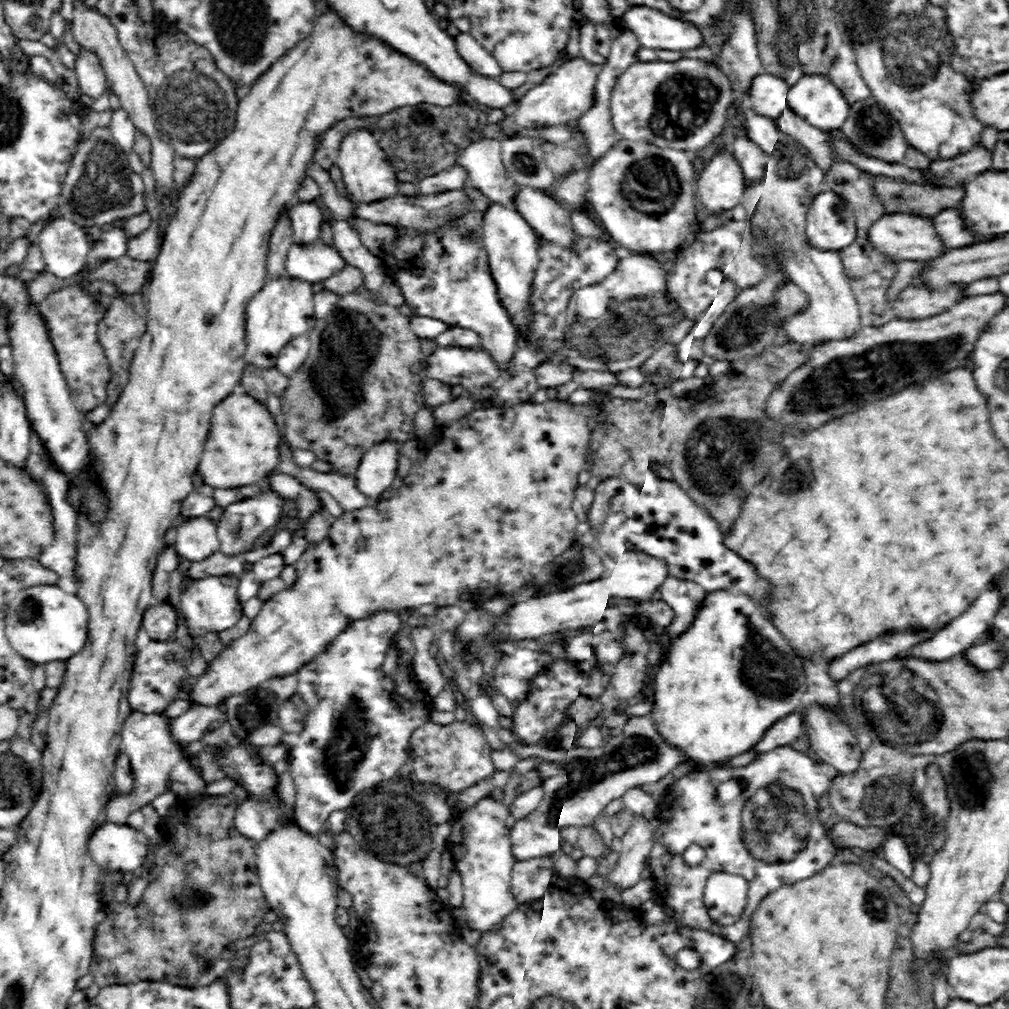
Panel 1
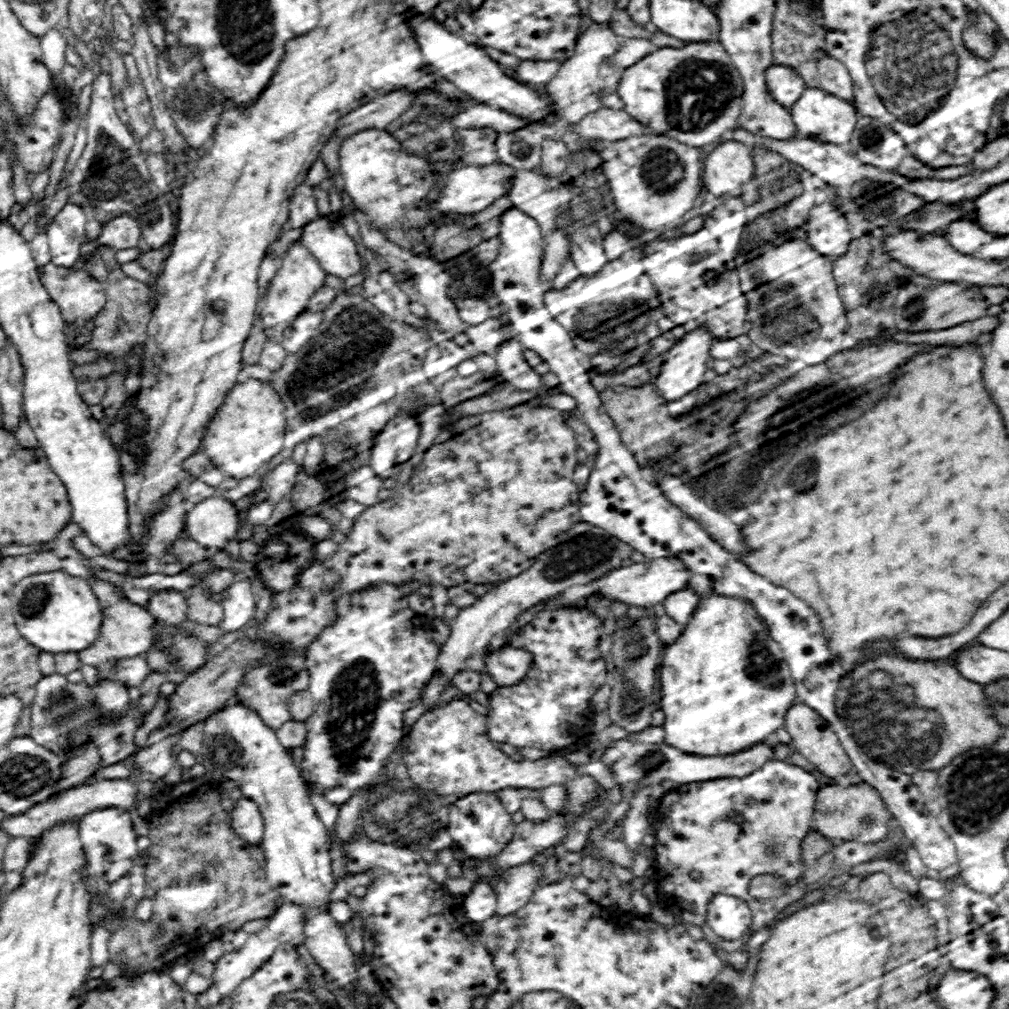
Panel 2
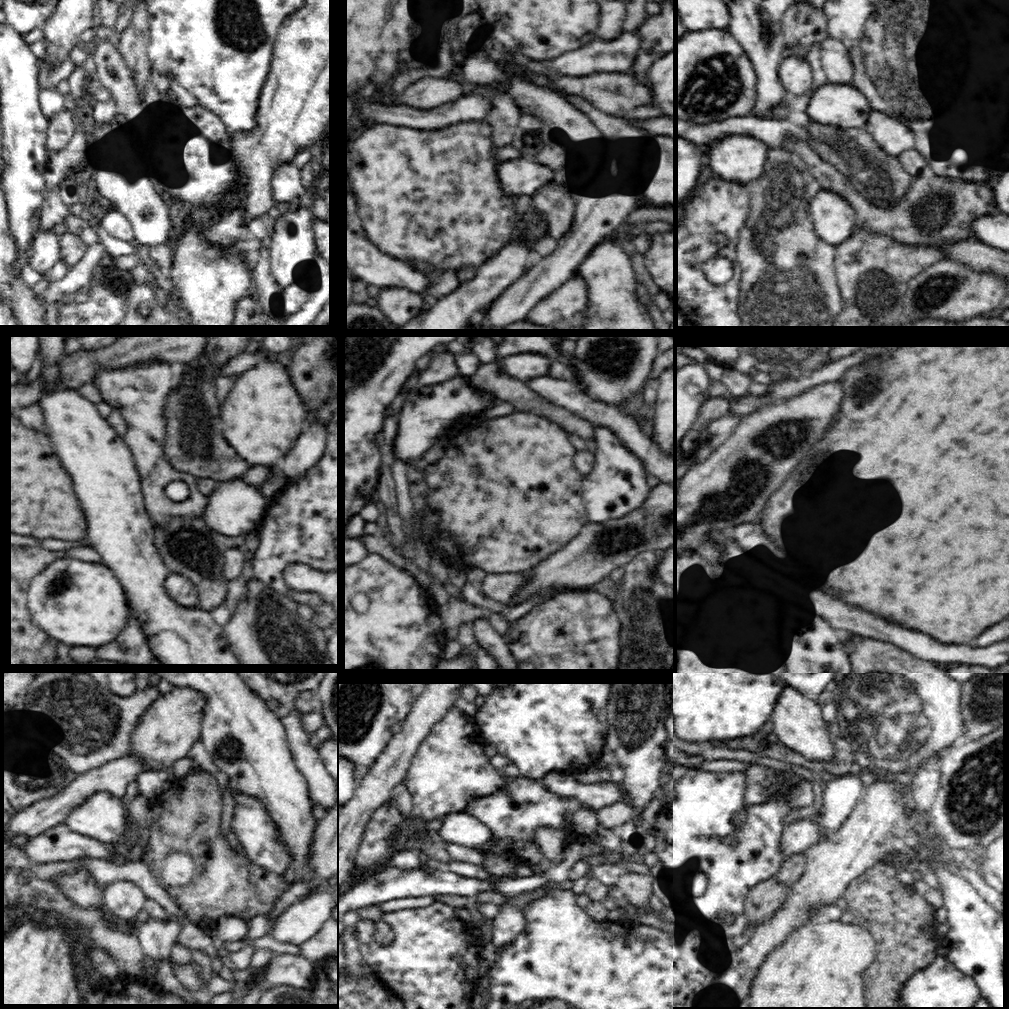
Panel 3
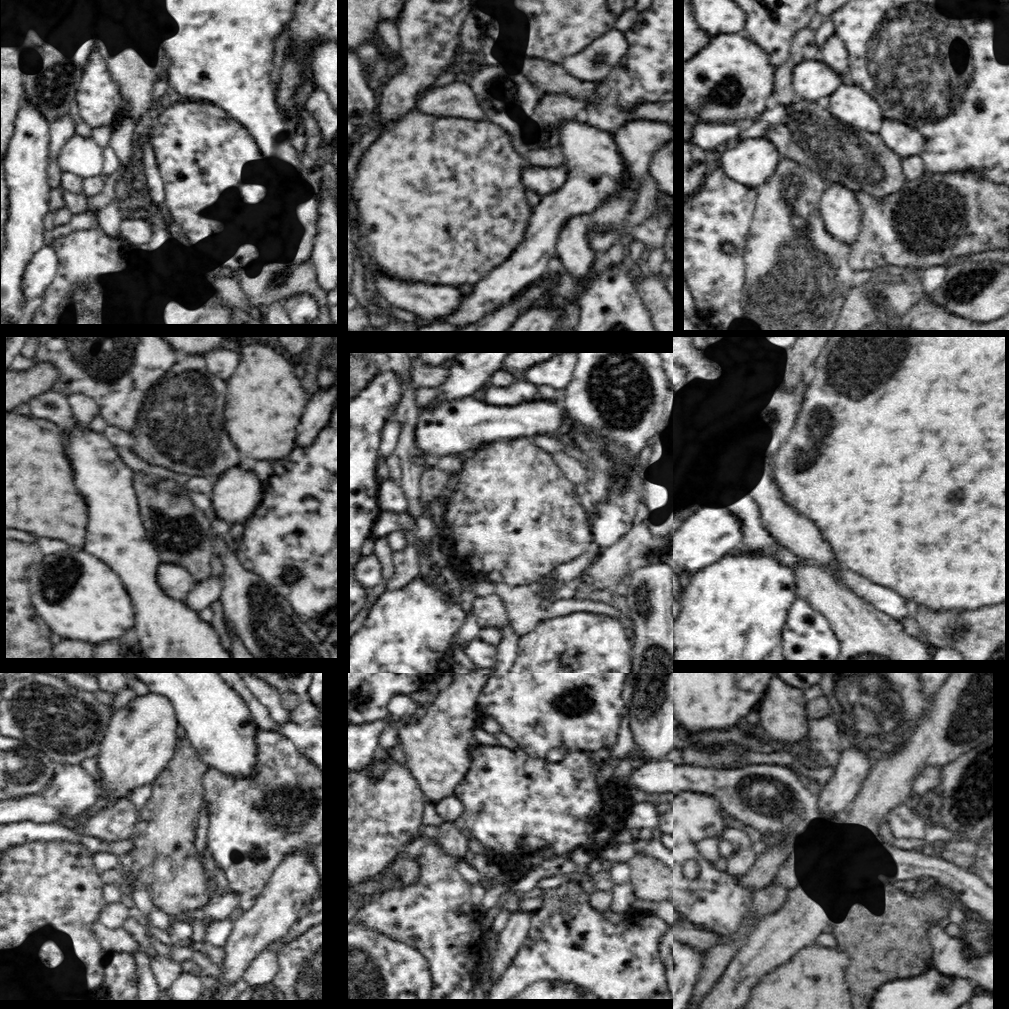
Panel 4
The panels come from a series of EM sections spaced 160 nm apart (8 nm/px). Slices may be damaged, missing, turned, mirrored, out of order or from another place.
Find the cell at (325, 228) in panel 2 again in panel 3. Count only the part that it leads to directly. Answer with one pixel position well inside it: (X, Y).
(367, 263)

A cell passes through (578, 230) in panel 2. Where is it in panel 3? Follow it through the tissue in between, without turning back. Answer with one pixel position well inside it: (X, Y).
(618, 348)

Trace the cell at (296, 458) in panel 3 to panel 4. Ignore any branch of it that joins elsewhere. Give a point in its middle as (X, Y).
(316, 419)

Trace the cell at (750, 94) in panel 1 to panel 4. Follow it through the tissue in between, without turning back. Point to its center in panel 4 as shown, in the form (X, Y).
(814, 80)

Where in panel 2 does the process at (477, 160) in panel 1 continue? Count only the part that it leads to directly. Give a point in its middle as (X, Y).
(542, 197)

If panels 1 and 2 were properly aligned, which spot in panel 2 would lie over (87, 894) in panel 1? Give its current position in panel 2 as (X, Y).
(91, 881)

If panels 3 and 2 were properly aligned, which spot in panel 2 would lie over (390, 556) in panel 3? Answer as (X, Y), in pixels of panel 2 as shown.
(381, 560)

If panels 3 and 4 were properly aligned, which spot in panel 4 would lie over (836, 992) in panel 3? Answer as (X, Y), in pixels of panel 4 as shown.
(827, 995)

